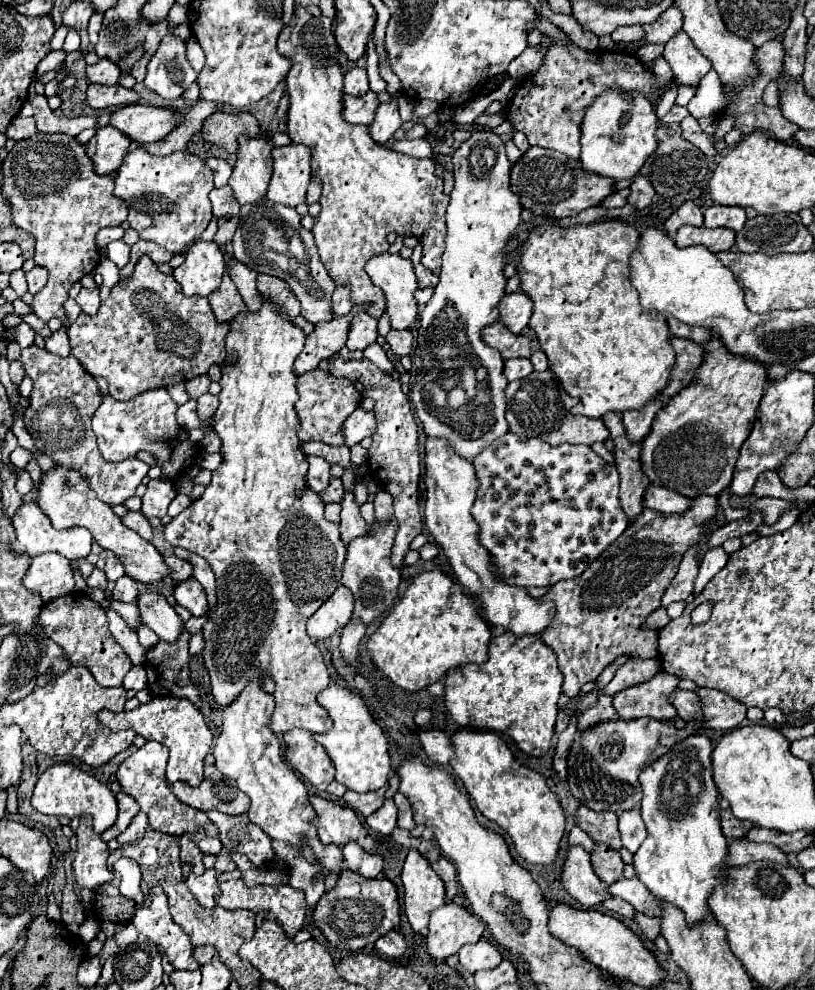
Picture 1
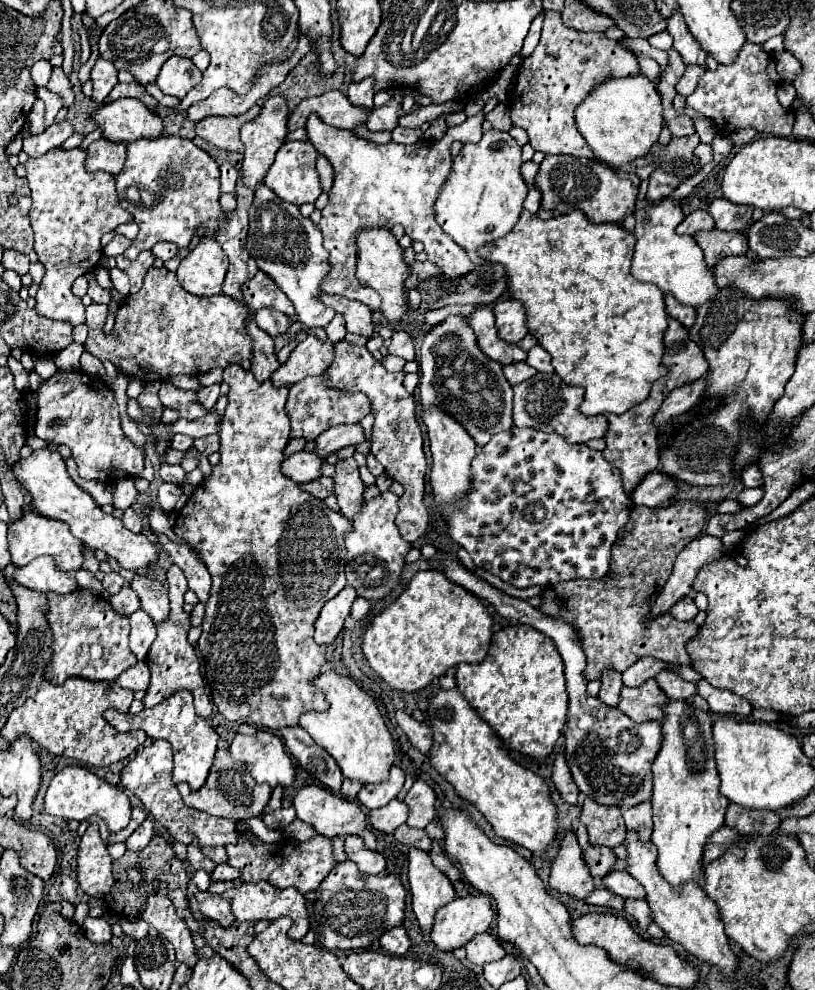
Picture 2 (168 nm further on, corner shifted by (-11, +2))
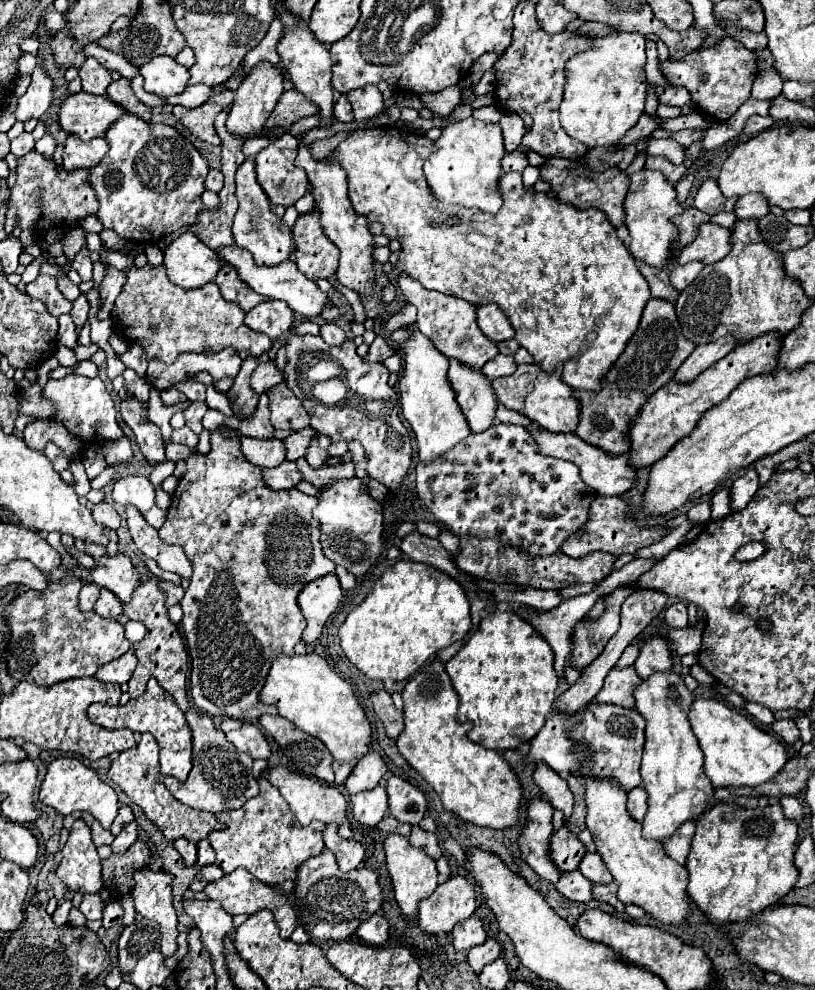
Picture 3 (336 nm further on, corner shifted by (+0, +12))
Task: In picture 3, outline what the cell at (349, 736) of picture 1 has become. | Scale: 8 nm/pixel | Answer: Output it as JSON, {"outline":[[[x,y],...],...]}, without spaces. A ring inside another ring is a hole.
{"outline":[[[318,654],[276,656],[260,692],[260,702],[274,704],[280,716],[296,724],[300,730],[320,738],[336,760],[362,758],[370,750],[372,728],[352,692],[352,686],[330,670],[326,660]]]}

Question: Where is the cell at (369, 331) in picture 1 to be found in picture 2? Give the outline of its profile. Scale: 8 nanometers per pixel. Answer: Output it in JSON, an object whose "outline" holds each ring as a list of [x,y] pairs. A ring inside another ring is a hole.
{"outline":[[[323,296],[323,302],[327,302],[329,306],[335,308],[335,312],[341,312],[345,316],[345,328],[353,334],[371,338],[375,334],[375,326],[371,320],[371,310],[357,302],[357,300],[349,300],[349,298],[339,298],[339,296]]]}

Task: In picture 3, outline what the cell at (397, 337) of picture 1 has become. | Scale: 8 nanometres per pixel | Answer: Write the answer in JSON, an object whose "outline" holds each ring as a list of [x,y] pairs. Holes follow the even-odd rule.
{"outline":[[[376,336],[376,340],[370,344],[370,350],[368,350],[368,354],[364,356],[364,360],[368,360],[368,362],[382,362],[382,360],[386,360],[386,358],[392,356],[392,354],[394,354],[394,350],[390,348],[388,340]]]}

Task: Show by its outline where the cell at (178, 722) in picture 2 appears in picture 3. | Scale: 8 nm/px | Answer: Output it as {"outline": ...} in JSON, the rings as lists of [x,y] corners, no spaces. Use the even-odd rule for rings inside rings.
{"outline":[[[156,678],[148,680],[148,688],[142,696],[138,696],[136,700],[130,700],[124,706],[108,706],[108,704],[92,704],[88,708],[88,718],[98,724],[104,726],[108,730],[118,730],[118,728],[128,728],[132,732],[150,732],[160,746],[160,772],[164,776],[174,776],[180,782],[184,782],[188,778],[188,772],[192,768],[192,734],[188,728],[188,722],[184,720],[184,712],[176,706],[176,702],[172,700],[172,696],[168,696],[168,692],[164,692]]]}

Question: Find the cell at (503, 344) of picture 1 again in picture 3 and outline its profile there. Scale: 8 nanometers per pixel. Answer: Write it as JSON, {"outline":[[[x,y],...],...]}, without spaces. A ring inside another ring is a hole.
{"outline":[[[408,274],[398,276],[398,288],[400,288],[404,300],[418,308],[416,324],[418,324],[420,332],[426,334],[430,338],[430,342],[434,344],[434,348],[440,350],[446,358],[452,358],[470,368],[482,368],[488,360],[492,360],[498,354],[496,344],[492,340],[488,340],[476,324],[476,306],[474,304],[468,304],[466,300],[456,298],[456,296],[446,296],[436,290],[428,290]]]}

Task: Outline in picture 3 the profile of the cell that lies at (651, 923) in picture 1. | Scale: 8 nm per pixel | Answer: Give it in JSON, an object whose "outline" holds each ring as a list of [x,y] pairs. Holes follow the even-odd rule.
{"outline":[[[610,882],[610,884],[594,884],[592,886],[592,896],[594,896],[594,900],[612,904],[618,912],[624,912],[624,904],[616,896],[616,882]]]}

